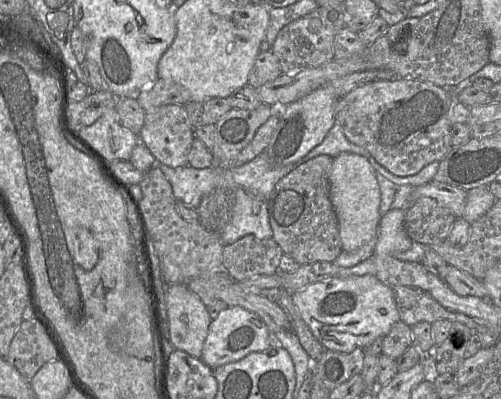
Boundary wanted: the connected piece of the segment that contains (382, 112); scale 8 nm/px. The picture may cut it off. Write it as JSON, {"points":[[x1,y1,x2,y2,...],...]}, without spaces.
{"points":[[400,78,376,80,360,85,344,97,338,99,338,103,335,106,335,123,338,123,342,127,345,136,351,142,369,151,375,160,389,172,396,176,406,177,420,172,426,165,432,162,441,161,453,149,450,135,450,110,454,102,454,96,449,89,440,87,430,82]]}

